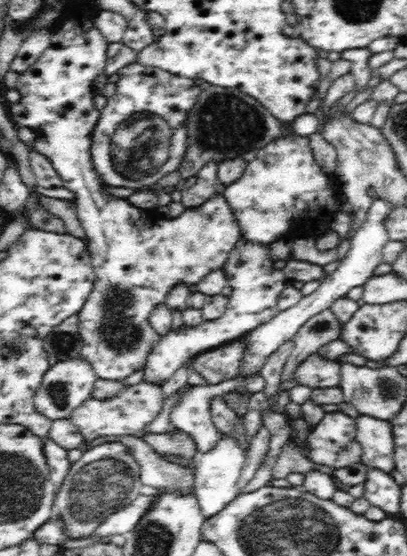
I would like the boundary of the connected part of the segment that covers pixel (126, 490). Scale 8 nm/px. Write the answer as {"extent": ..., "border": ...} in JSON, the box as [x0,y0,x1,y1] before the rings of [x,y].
{"extent":[54,442,140,539],"border":[[[106,442],[83,452],[77,463],[71,463],[67,478],[57,493],[54,505],[59,509],[59,517],[65,522],[66,531],[73,539],[91,536],[101,521],[119,508],[126,507],[139,495],[140,465],[133,458],[131,450],[121,442]]]}

